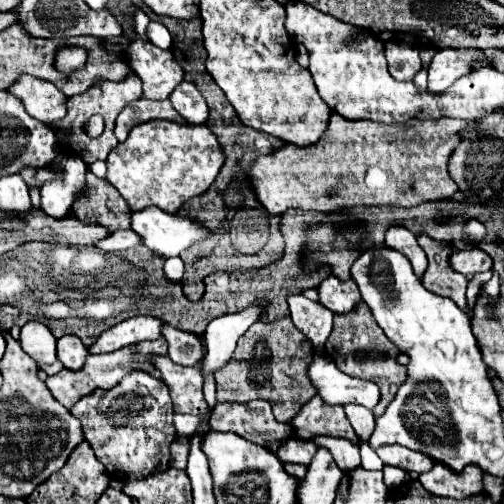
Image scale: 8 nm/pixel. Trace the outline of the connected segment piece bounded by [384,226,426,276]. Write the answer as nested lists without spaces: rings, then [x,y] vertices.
[[[390,226],[388,232],[386,232],[386,242],[384,244],[392,246],[394,250],[400,250],[412,262],[412,268],[414,268],[416,276],[424,274],[424,270],[426,270],[426,254],[418,246],[416,236],[408,228],[404,228],[404,226]]]

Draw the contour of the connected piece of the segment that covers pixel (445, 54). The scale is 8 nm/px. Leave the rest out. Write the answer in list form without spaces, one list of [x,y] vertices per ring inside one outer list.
[[[476,48],[436,50],[432,64],[428,68],[428,90],[432,90],[432,94],[442,94],[462,74],[468,74],[472,70],[472,64],[476,66],[478,60],[484,60],[484,58],[488,58],[488,52],[476,50]]]

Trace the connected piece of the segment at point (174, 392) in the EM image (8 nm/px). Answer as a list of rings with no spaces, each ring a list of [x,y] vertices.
[[[150,356],[150,362],[160,370],[162,382],[170,390],[170,398],[174,404],[174,412],[178,414],[208,415],[208,419],[201,422],[194,434],[209,432],[208,421],[210,418],[209,406],[202,396],[202,374],[198,366],[184,368],[176,366],[168,356]]]

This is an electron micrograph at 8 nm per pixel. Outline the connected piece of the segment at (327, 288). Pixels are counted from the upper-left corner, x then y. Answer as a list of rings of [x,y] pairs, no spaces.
[[[328,276],[316,290],[320,296],[320,304],[334,312],[352,312],[360,302],[360,292],[352,278],[340,280],[336,276]]]

